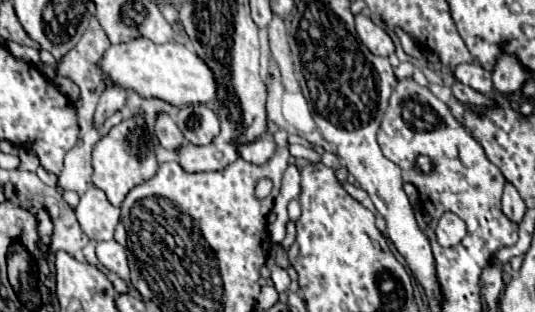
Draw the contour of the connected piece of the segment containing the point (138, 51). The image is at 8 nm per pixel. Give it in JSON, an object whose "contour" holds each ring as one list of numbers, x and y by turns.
{"contour":[[135,38,135,42,117,44,107,50,101,60,103,72,111,84,135,90,145,98,159,98,173,106,207,104,217,98,217,80,213,70,183,44,155,44,147,38]]}

